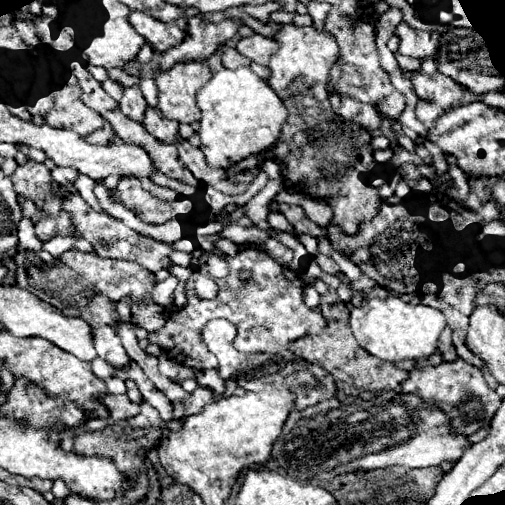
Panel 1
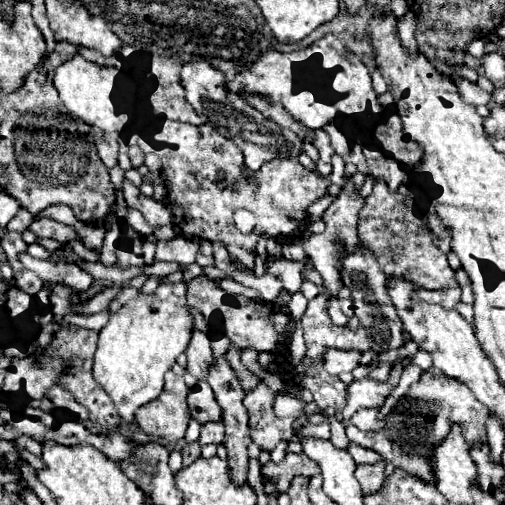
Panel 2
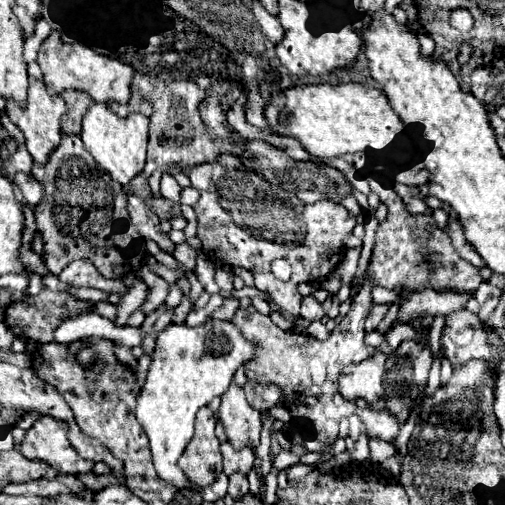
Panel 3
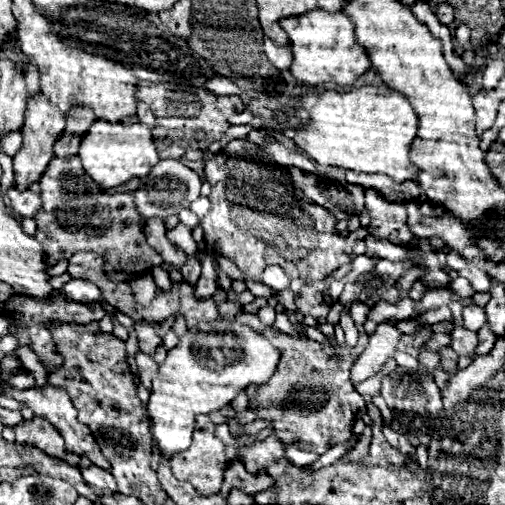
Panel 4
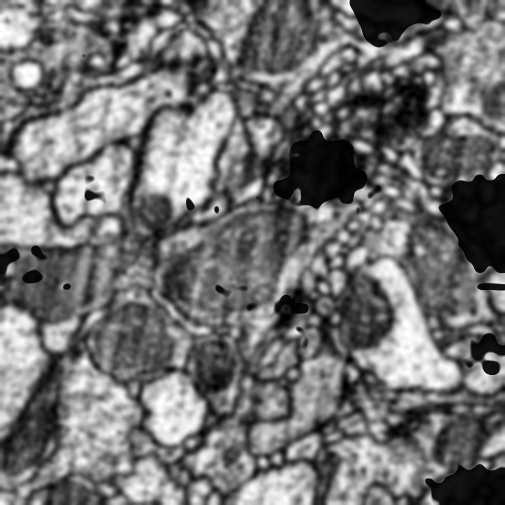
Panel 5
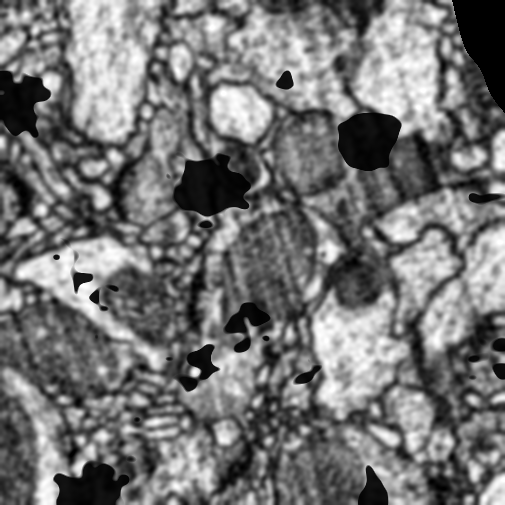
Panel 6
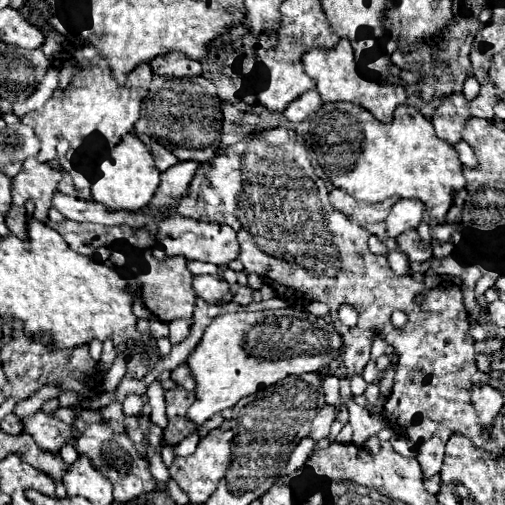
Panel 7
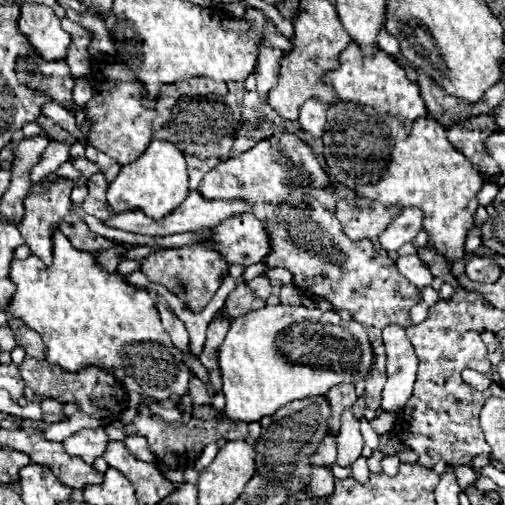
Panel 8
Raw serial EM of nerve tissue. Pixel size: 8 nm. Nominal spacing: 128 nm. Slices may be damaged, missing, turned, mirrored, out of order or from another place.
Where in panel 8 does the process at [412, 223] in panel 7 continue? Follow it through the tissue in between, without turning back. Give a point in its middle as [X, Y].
[404, 230]

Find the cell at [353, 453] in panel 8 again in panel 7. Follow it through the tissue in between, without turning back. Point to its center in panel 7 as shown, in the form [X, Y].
[332, 386]

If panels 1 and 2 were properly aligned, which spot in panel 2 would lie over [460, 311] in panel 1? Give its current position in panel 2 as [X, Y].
[32, 73]

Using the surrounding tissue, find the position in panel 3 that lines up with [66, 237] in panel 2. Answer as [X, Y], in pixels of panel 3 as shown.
[90, 285]

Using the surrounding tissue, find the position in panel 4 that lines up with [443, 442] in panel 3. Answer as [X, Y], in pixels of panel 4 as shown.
[459, 442]

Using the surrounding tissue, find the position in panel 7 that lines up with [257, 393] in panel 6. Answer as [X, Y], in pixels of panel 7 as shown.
[396, 258]

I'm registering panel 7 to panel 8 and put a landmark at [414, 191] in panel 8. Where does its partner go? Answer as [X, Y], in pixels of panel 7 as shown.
[403, 185]

